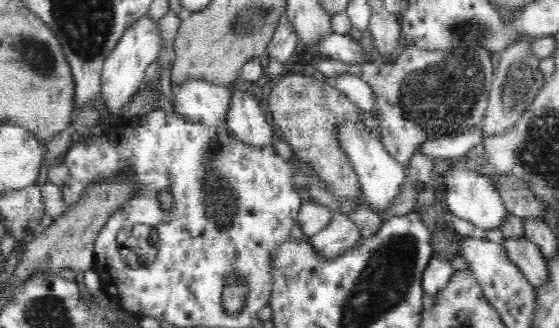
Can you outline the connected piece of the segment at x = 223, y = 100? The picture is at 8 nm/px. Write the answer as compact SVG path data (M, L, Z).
M206 80L187 81L178 86L173 87L172 96L174 97L174 109L177 115L180 115L190 121L198 121L210 127L224 125L231 104L233 90L229 86L217 85Z

